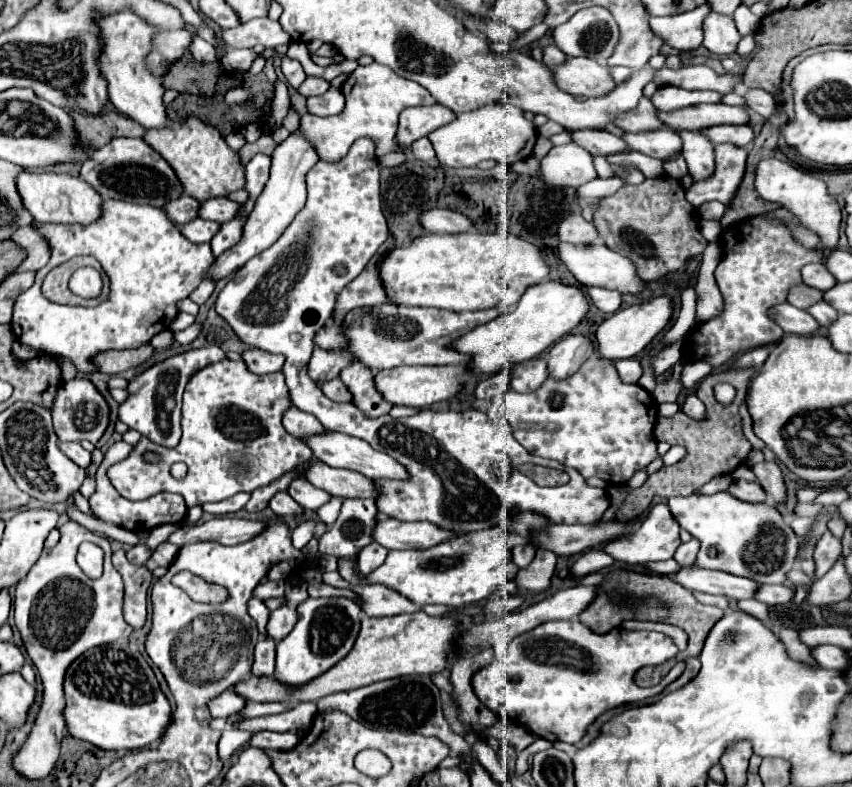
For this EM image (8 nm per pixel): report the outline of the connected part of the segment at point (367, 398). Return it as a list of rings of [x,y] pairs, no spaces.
[[[354,363],[354,367],[346,367],[346,371],[340,373],[340,379],[352,393],[352,403],[368,419],[376,419],[378,415],[386,415],[390,411],[390,403],[380,399],[380,395],[374,391],[372,369],[362,367],[362,363]]]

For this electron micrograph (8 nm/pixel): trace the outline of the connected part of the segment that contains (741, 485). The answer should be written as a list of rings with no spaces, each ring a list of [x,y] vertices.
[[[746,479],[732,481],[728,493],[738,497],[738,499],[742,499],[742,501],[752,501],[752,503],[766,501],[766,493],[764,493],[764,489],[756,481],[746,481]]]

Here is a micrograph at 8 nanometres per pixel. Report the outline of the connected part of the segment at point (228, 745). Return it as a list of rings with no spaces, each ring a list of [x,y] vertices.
[[[226,729],[226,731],[222,733],[220,745],[218,745],[218,757],[220,757],[220,761],[226,763],[226,761],[232,757],[232,753],[234,753],[238,747],[242,747],[248,739],[250,739],[250,733],[246,733],[246,731]]]

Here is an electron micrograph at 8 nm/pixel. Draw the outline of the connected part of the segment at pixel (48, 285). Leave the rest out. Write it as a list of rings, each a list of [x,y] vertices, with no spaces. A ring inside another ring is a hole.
[[[74,257],[62,265],[58,265],[56,269],[52,269],[46,279],[44,279],[44,285],[42,285],[42,293],[50,299],[50,301],[56,301],[56,303],[66,303],[66,305],[100,305],[106,297],[108,297],[108,281],[106,281],[106,273],[102,271],[100,263],[94,259],[94,257]],[[78,267],[96,267],[100,273],[102,273],[102,279],[104,279],[104,291],[100,297],[94,297],[94,299],[82,299],[78,295],[74,295],[68,287],[68,281],[72,277],[72,273],[78,269]]]

